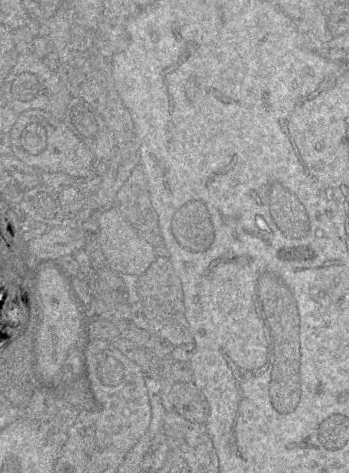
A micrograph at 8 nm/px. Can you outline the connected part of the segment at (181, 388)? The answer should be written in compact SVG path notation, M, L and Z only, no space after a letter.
M193 381L175 382L161 392L161 400L166 412L175 410L190 422L205 423L209 414L209 404Z

